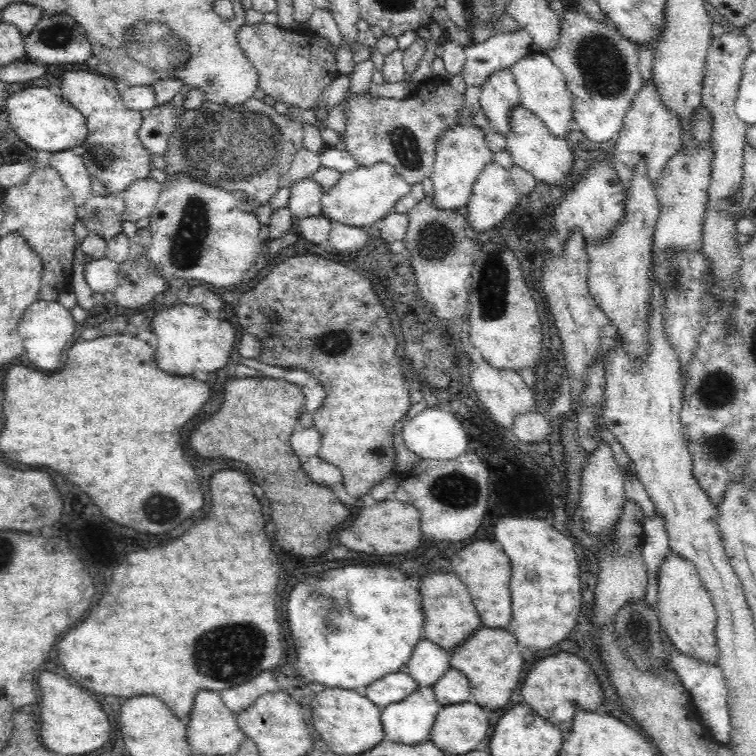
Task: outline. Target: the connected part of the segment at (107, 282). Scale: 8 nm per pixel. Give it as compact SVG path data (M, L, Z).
M106 258L92 259L85 264L84 278L89 284L92 292L113 292L117 287L119 264Z

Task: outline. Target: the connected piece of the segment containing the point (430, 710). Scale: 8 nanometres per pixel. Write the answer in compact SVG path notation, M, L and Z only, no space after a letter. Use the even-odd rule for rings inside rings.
M418 685L404 700L381 708L384 739L400 744L418 744L428 740L441 707L432 686Z

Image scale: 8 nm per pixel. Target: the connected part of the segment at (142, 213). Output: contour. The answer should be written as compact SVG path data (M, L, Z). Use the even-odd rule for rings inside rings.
M149 176L143 180L136 180L126 187L121 194L124 201L123 220L136 222L140 218L149 217L162 189L163 184Z

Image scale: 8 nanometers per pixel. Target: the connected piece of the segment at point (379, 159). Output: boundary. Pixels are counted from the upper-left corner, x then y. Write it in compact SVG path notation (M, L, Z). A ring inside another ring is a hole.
M433 78L418 84L415 90L403 99L378 97L366 90L352 96L348 89L343 100L337 105L344 109L346 120L341 141L356 161L356 166L369 167L376 163L388 163L408 185L412 185L432 175L437 140L446 130L457 125L459 109L464 107L464 95L454 90L446 80Z

